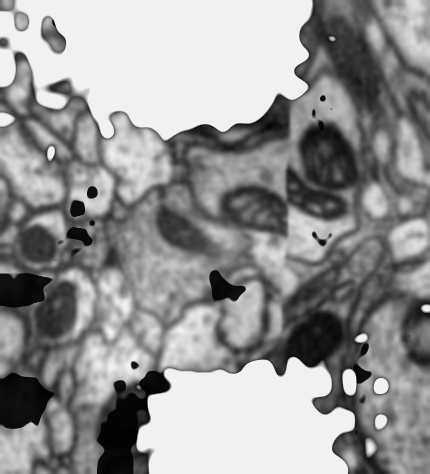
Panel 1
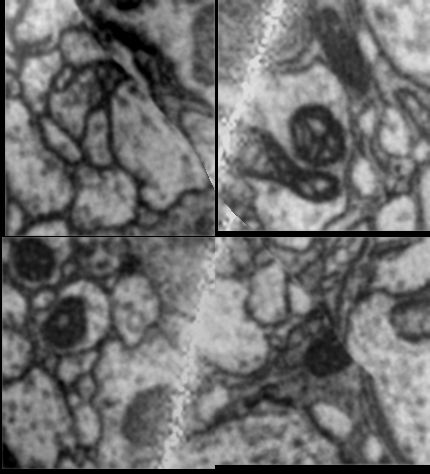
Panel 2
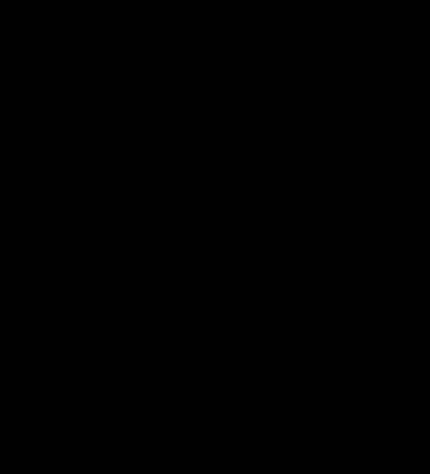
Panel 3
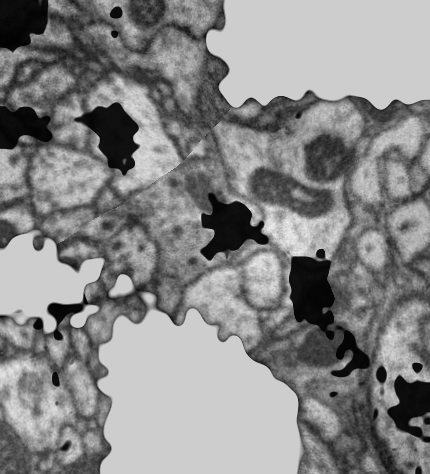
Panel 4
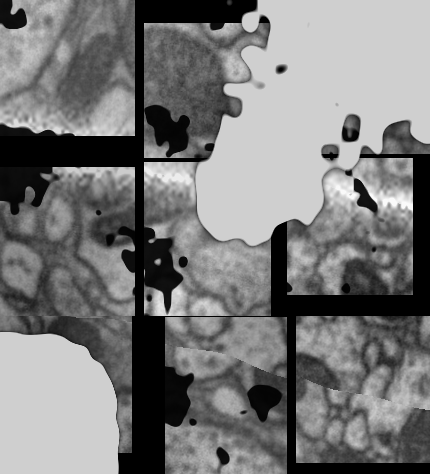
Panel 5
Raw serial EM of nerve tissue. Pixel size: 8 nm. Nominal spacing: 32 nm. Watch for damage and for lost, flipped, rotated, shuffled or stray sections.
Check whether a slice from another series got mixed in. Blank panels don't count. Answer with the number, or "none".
none

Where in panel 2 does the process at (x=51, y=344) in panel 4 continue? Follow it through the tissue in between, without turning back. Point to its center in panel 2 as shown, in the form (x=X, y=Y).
(x=70, y=367)

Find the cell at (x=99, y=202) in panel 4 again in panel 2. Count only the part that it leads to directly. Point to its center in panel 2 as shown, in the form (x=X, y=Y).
(x=146, y=218)

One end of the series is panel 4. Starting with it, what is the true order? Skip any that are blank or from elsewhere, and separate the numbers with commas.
4, 5, 1, 2

